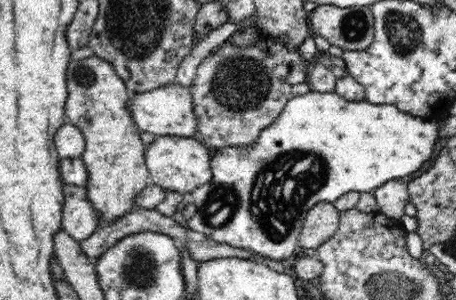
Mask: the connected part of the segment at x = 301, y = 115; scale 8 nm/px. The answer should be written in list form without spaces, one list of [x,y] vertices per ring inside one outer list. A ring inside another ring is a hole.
[[[310,91],[293,95],[285,103],[279,118],[251,145],[233,145],[211,153],[211,179],[189,193],[197,211],[188,219],[193,231],[208,235],[219,243],[242,247],[269,260],[282,261],[295,253],[306,213],[317,203],[334,201],[349,191],[365,193],[391,180],[413,175],[433,157],[438,125],[412,117],[393,104],[353,102],[333,93]]]

